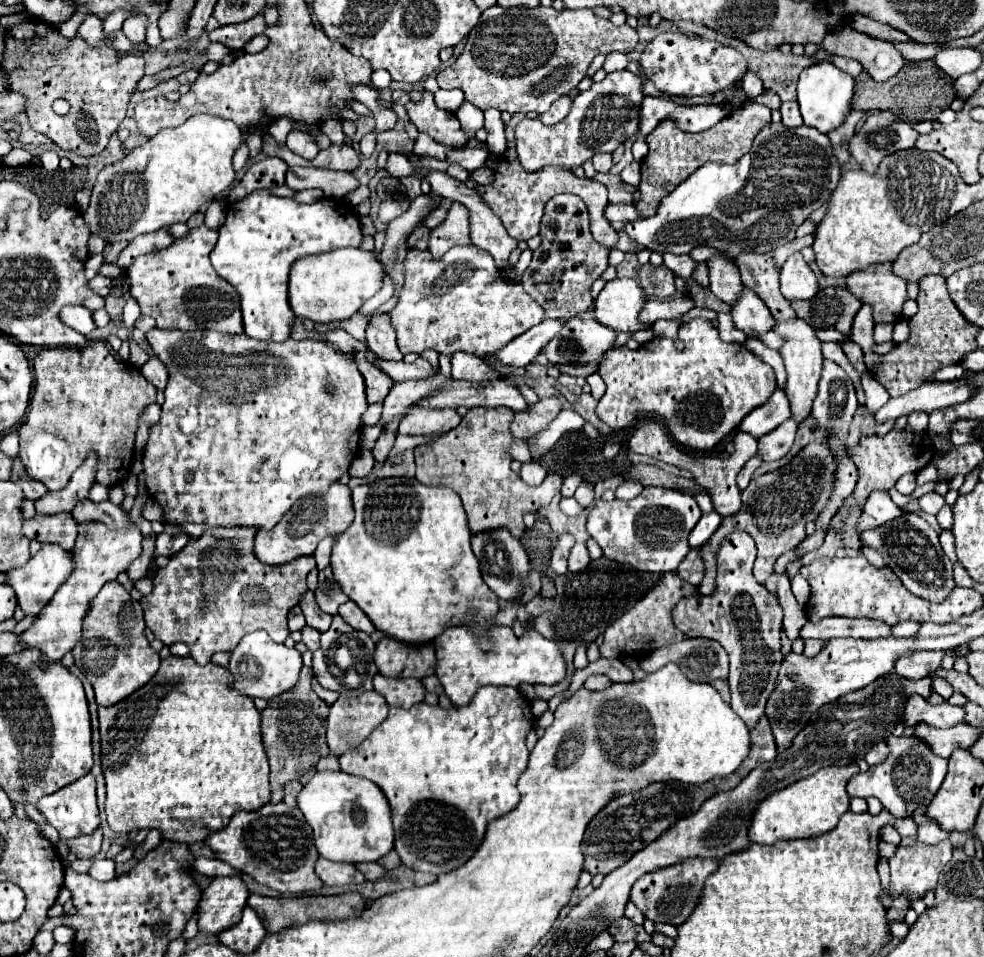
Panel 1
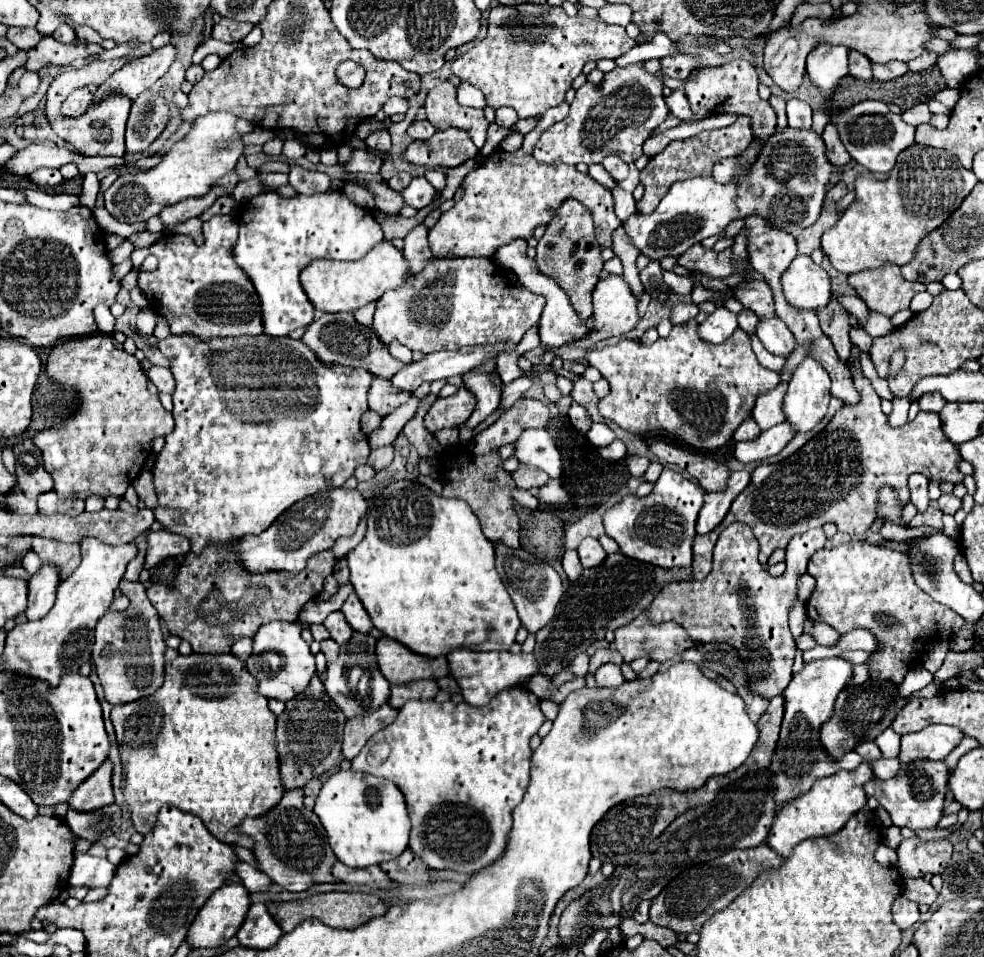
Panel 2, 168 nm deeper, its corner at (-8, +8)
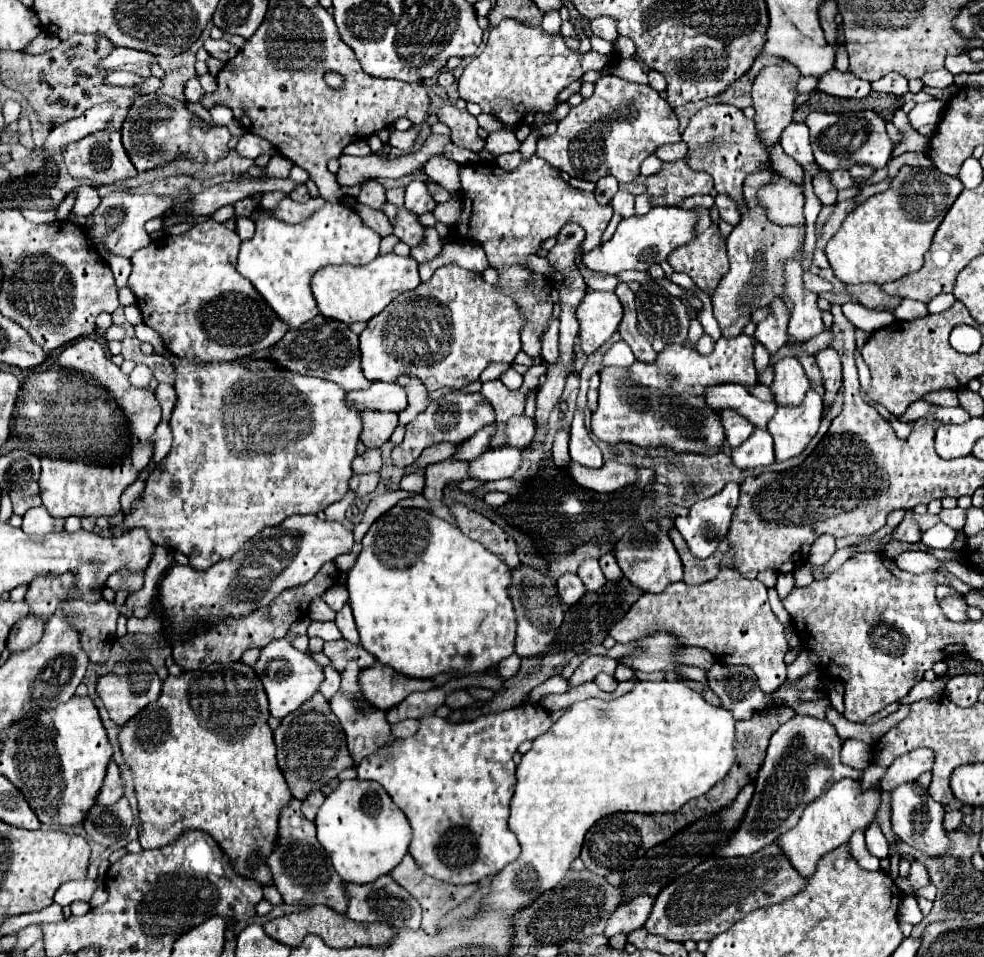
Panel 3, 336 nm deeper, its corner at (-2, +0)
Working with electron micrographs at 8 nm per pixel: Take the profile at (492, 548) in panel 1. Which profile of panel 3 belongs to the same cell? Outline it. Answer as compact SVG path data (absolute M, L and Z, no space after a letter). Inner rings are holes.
M517 566L511 568L511 584L509 586L509 598L515 606L517 614L517 640L515 640L515 652L525 658L525 656L537 656L545 654L547 646L553 642L553 632L563 620L563 610L561 610L561 600L555 588L555 582L543 574L541 570L535 570L531 566Z

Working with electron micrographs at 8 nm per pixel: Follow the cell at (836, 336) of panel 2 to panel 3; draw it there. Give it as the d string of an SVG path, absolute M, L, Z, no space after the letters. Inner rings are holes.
M823 348L817 352L817 364L823 372L825 380L825 396L823 402L831 404L835 394L841 388L841 356L833 348Z

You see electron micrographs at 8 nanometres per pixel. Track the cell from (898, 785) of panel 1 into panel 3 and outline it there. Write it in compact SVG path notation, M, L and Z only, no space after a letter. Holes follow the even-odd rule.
M919 782L901 784L891 792L891 828L893 832L909 846L917 848L929 856L941 856L949 852L947 832L943 828L943 804L935 802L927 790L919 786Z

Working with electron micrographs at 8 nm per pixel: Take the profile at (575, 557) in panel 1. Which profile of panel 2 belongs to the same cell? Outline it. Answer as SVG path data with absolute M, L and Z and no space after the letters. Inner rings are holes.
M585 538L581 546L577 548L577 552L579 552L583 568L595 568L607 558L607 552L601 548L597 538Z

